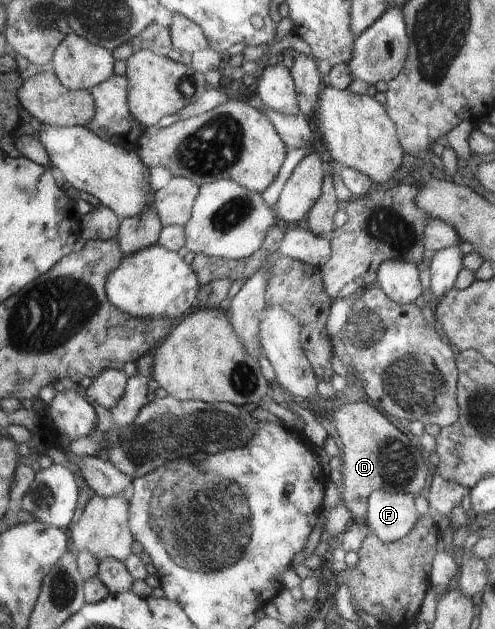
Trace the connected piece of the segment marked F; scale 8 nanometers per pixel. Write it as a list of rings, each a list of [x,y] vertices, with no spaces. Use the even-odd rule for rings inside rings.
[[[375,490],[367,500],[364,523],[383,543],[404,538],[417,523],[420,514],[414,506],[415,496]]]

